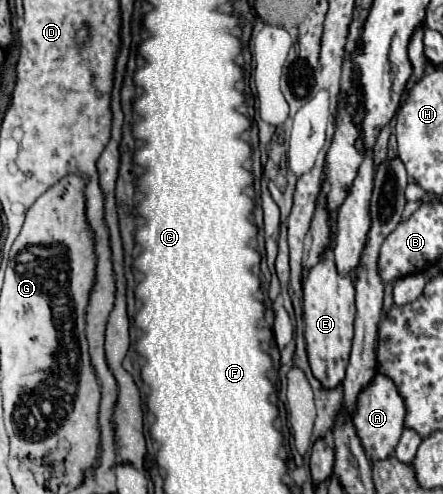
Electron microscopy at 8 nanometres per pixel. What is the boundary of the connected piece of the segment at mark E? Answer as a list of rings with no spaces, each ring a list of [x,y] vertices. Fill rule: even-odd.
[[[333,259],[319,261],[307,275],[303,285],[303,321],[307,357],[315,379],[325,389],[335,389],[345,379],[349,365],[349,353],[353,343],[353,319],[355,319],[355,287],[351,277],[341,277]]]

